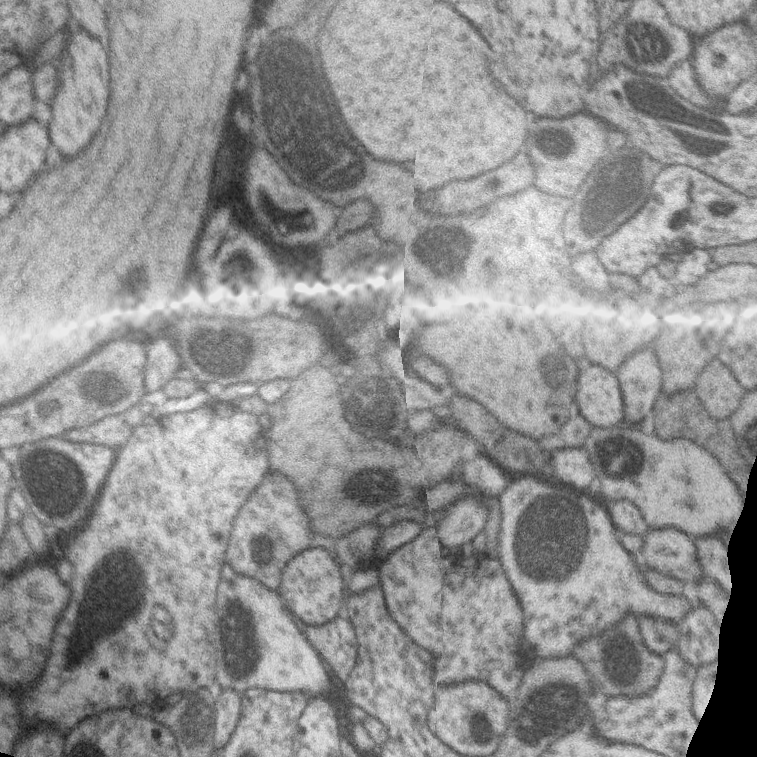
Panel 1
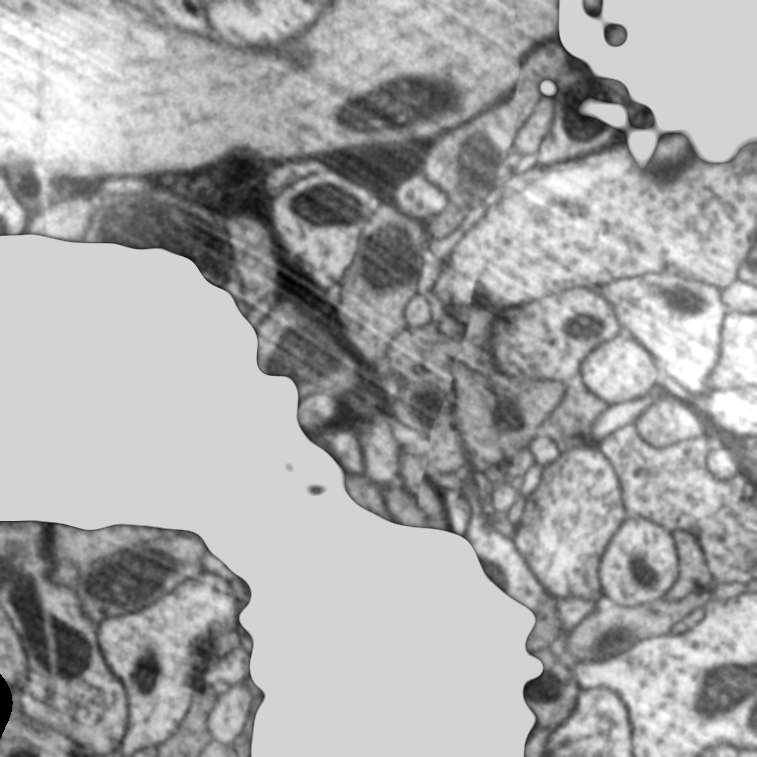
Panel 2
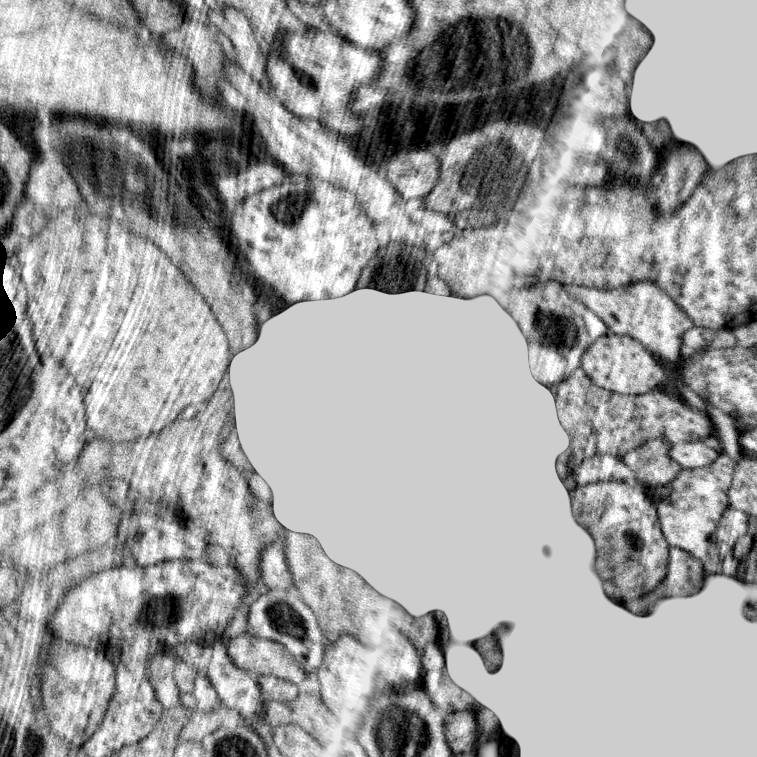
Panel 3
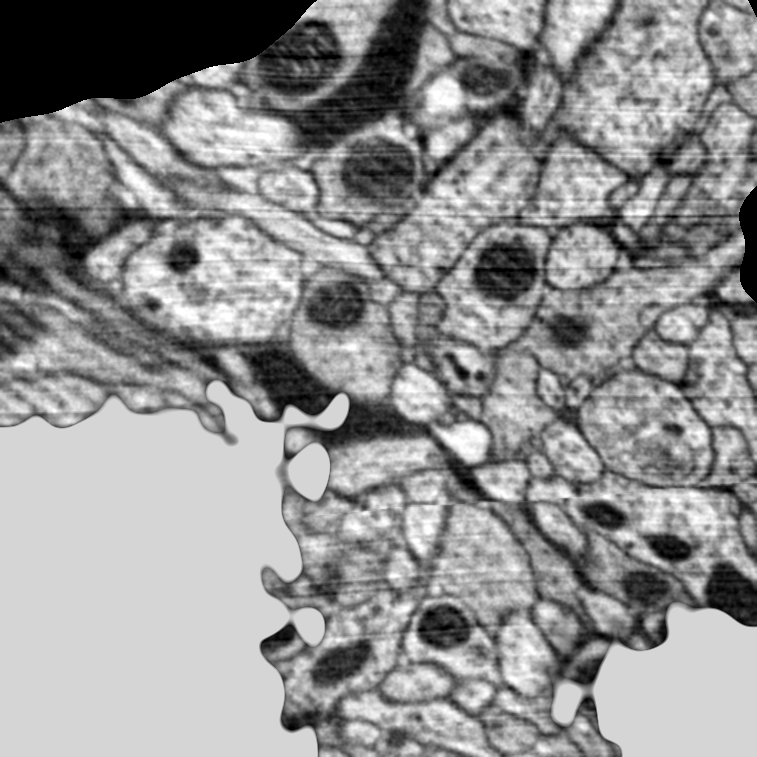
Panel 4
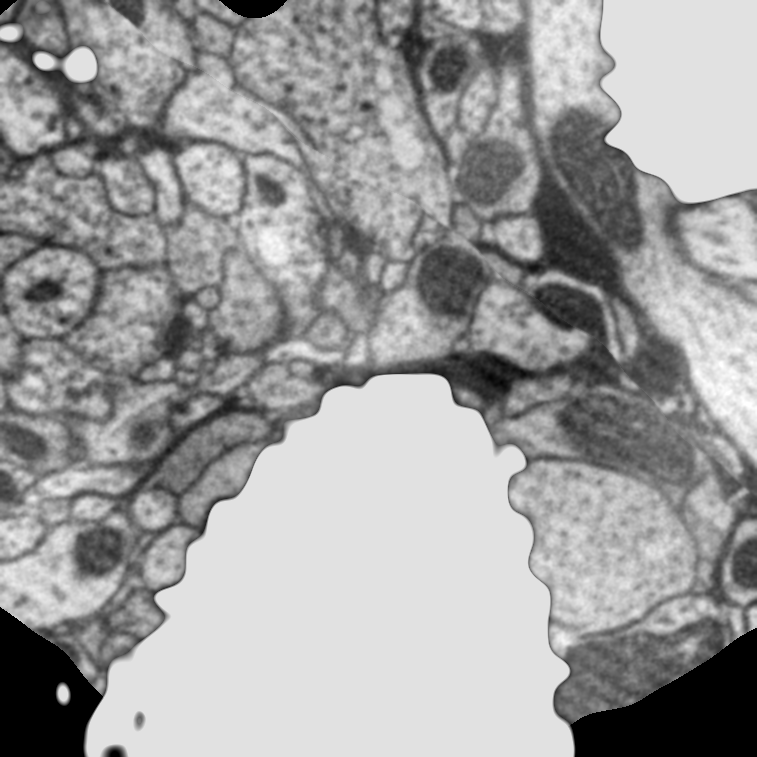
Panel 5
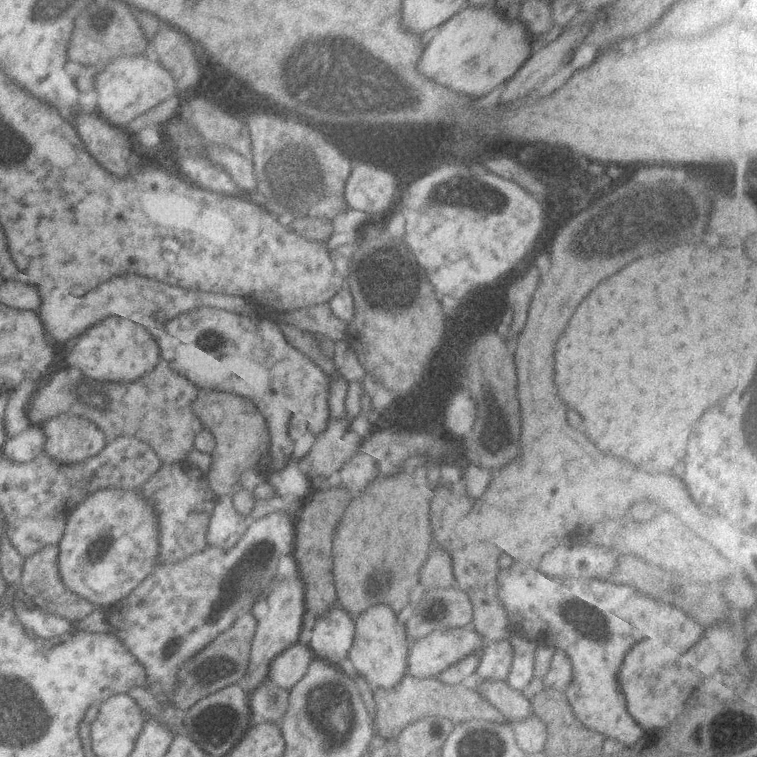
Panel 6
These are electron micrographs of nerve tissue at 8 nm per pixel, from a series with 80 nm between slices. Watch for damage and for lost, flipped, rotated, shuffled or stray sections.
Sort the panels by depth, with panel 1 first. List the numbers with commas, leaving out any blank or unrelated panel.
1, 2, 5, 6, 3, 4

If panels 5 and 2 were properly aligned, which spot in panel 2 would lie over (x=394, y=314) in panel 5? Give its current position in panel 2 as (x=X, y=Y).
(x=394, y=336)

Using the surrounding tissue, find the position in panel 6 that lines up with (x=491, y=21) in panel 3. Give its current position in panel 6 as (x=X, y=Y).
(x=317, y=34)

